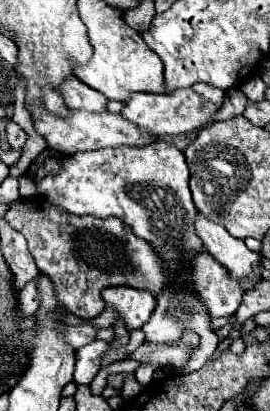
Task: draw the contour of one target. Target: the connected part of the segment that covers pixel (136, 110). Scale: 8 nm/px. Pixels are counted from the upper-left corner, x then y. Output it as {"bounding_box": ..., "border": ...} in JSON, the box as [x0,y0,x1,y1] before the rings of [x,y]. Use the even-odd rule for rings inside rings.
{"bounding_box":[122,88,218,138],"border":[[[184,88],[184,90],[176,90],[172,94],[132,94],[122,108],[122,116],[136,124],[142,132],[148,132],[152,138],[164,138],[164,136],[178,136],[178,134],[186,134],[192,130],[198,130],[200,126],[204,126],[208,122],[208,118],[216,112],[218,108],[204,100],[202,96],[198,96],[192,88]]]}

